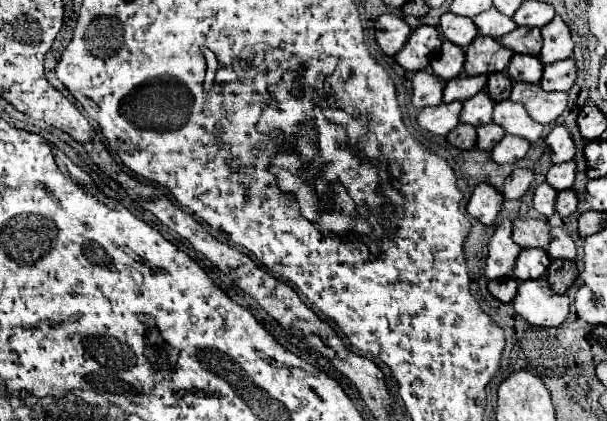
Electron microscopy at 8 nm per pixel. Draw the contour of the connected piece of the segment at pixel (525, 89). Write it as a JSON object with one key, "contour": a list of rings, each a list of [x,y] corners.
{"contour":[[[513,83],[509,99],[523,103],[527,113],[543,125],[553,123],[567,107],[567,93],[547,93],[531,83]]]}

